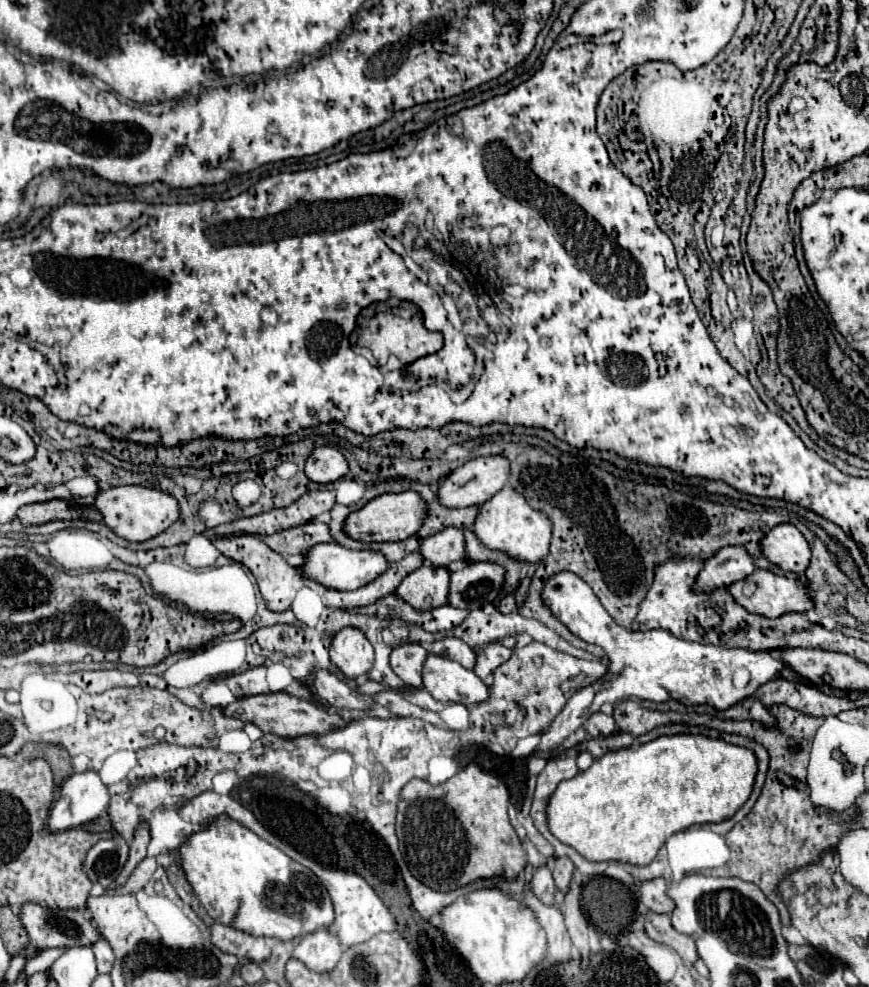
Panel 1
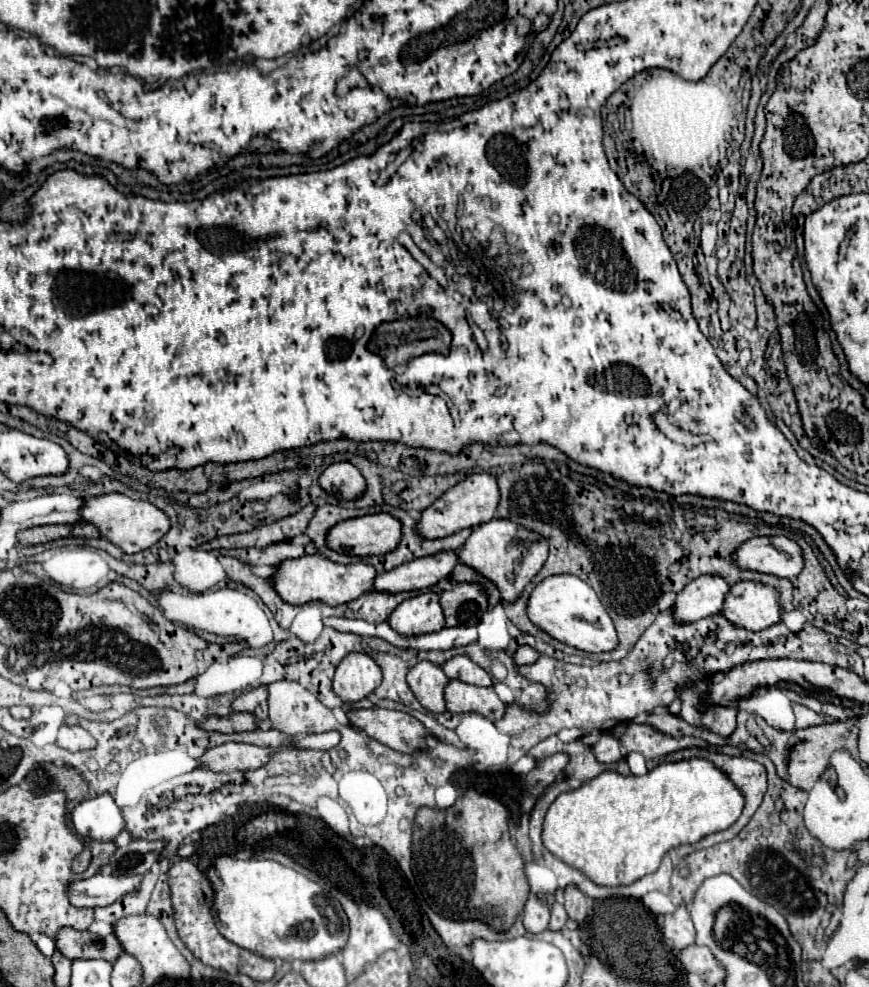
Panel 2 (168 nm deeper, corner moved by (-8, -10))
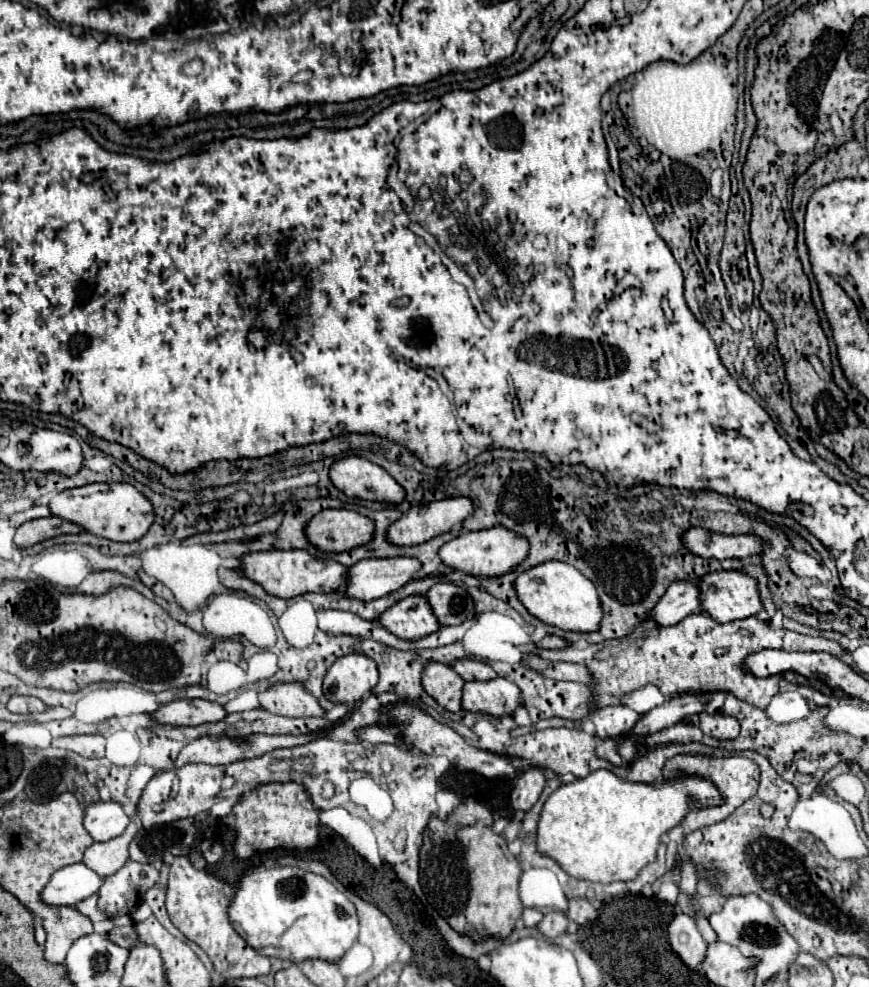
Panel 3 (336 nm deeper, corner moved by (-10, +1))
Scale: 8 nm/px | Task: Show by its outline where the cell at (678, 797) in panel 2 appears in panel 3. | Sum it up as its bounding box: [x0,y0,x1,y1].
[536,769,722,883]

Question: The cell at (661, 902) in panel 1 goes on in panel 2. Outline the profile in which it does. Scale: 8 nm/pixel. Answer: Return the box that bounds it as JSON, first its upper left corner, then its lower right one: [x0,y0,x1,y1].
[662,904,694,950]

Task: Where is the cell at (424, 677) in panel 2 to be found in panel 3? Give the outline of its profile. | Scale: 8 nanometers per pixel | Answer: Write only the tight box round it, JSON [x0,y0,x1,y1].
[422,663,464,711]

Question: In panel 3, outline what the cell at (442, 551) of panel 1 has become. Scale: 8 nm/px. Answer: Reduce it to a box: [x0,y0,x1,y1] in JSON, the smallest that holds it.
[344,557,422,601]

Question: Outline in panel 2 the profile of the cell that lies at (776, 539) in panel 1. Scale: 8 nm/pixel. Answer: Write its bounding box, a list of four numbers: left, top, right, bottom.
[734,536,804,580]

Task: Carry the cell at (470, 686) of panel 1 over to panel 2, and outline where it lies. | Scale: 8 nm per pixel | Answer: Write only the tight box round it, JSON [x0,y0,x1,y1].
[444,680,506,722]

